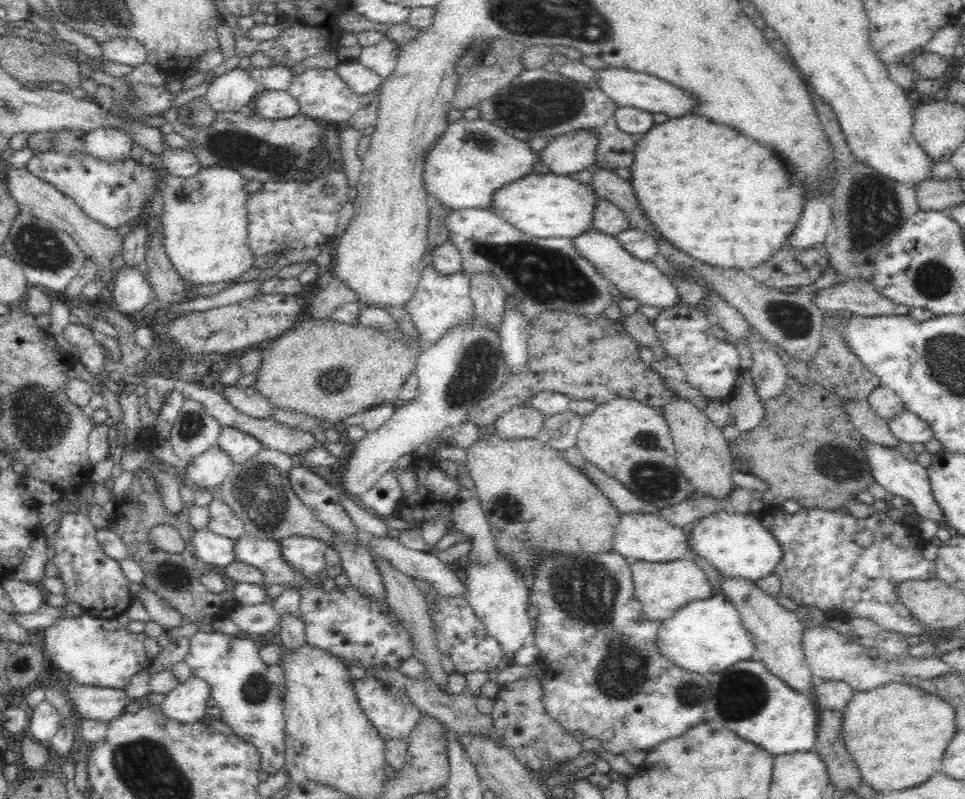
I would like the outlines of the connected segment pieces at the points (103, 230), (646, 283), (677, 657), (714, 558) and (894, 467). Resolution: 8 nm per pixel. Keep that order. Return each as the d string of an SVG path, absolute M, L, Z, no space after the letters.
M11 166L10 170L6 170L6 191L8 191L12 199L18 202L22 209L28 210L34 216L67 232L85 252L85 255L98 265L95 275L97 279L101 280L102 276L108 276L108 278L112 276L112 259L117 254L121 254L123 240L122 236L116 235L113 228L108 228L101 222L86 216L73 199L66 196L49 182L30 174L30 171L26 167L18 169Z
M590 225L582 234L574 236L571 240L580 255L590 261L628 298L636 299L639 304L647 304L657 309L670 308L680 302L680 295L676 293L672 281L658 270L658 265L654 261L644 262L632 257L615 236L604 234Z
M716 593L707 600L694 600L676 611L672 618L658 623L657 647L660 654L671 660L673 664L681 666L690 672L696 672L702 676L715 673L728 668L731 664L750 658L754 652L755 644L751 640L750 633L744 628L740 613L732 601L728 601L724 594Z
M728 511L715 512L712 516L706 516L704 520L700 520L694 524L690 537L687 538L688 554L689 556L699 556L709 562L716 570L718 570L721 577L730 577L736 579L744 579L748 581L760 580L764 576L772 573L772 570L780 558L782 558L782 549L776 543L773 535L762 525L760 520L760 513L750 514L734 514Z
M869 441L862 446L862 449L865 450L865 456L869 461L874 483L882 486L890 495L906 498L912 504L913 513L916 513L916 515L936 521L940 526L944 524L942 511L940 511L932 495L926 467L920 466L915 461L908 461L896 449L880 446Z

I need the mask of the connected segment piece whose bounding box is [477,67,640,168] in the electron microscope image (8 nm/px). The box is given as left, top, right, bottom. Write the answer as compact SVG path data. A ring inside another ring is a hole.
M543 67L523 69L506 88L477 106L480 120L495 124L518 140L592 131L598 137L594 162L602 168L629 168L634 162L634 146L640 136L624 133L616 127L613 117L618 108L598 87L588 90L586 84L569 79L560 72L545 71Z

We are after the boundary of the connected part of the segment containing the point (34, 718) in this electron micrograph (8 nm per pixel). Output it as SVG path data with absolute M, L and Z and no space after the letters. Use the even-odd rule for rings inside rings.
M44 699L29 713L27 730L32 734L32 740L48 747L61 725L58 711Z

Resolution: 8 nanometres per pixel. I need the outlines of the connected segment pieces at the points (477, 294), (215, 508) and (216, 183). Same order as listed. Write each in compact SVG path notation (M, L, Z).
M480 273L471 276L470 286L475 320L478 320L482 327L488 327L499 334L506 300L500 283L490 273Z
M220 498L213 499L206 508L209 514L207 530L232 541L245 535L243 523Z
M211 166L201 168L195 175L183 179L162 169L161 191L163 194L162 214L160 215L160 233L166 255L176 270L188 285L229 283L242 277L252 269L255 258L248 247L248 215L246 215L245 179L232 168Z

